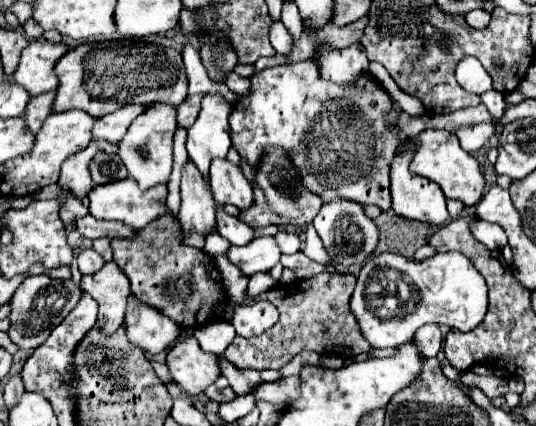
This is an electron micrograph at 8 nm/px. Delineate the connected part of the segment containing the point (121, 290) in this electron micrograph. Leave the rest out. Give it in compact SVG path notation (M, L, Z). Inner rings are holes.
M108 261L98 273L84 275L80 287L88 291L100 305L98 325L106 333L114 333L124 321L126 299L130 295L130 281L126 273L122 273L114 261Z

